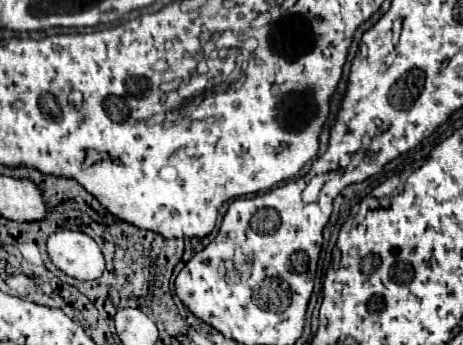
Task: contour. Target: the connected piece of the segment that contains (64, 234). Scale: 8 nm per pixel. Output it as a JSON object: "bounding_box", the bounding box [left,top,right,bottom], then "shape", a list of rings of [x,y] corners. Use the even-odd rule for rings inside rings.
{"bounding_box":[46,230,105,280],"shape":[[[72,230],[54,232],[46,243],[54,266],[78,280],[96,280],[105,270],[104,256],[86,233]]]}

